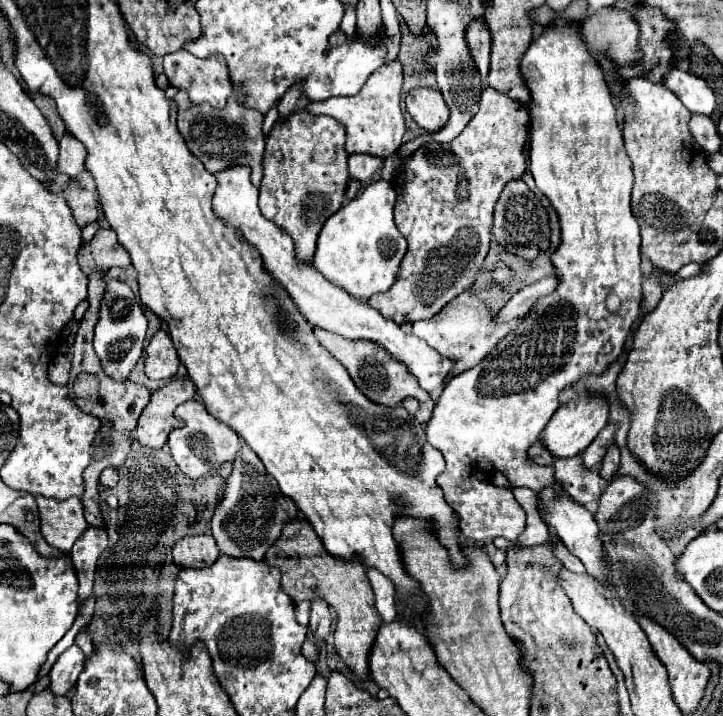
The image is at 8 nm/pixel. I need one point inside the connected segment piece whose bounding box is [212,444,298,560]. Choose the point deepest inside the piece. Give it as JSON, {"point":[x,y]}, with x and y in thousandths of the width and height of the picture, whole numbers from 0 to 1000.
{"point":[350,712]}

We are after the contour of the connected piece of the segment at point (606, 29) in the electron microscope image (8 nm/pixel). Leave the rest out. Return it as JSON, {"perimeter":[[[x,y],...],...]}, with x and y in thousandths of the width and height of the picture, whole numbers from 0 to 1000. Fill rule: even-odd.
{"perimeter":[[[833,11],[805,34],[805,42],[816,67],[830,73],[844,70],[860,89],[874,89],[882,81],[882,36],[871,17]]]}

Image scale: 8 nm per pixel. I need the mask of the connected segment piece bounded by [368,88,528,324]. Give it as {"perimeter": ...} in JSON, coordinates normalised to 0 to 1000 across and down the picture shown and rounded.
{"perimeter":[[[672,123],[664,137],[661,159],[645,173],[639,187],[633,187],[622,201],[586,201],[584,207],[553,223],[556,232],[548,237],[548,246],[542,251],[550,274],[545,288],[545,310],[564,338],[564,352],[553,366],[553,377],[542,402],[528,411],[517,411],[509,419],[515,430],[520,430],[531,444],[545,447],[548,453],[589,447],[606,439],[611,427],[617,427],[625,416],[631,416],[656,397],[658,383],[664,380],[664,372],[675,352],[683,285],[700,254],[722,249],[722,243],[728,240],[728,193],[728,148],[700,137],[683,123]]]}

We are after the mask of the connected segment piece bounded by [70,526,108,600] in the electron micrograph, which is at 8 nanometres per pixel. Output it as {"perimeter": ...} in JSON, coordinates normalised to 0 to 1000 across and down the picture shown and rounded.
{"perimeter":[[[122,736],[113,746],[111,754],[102,760],[97,768],[108,810],[111,810],[111,838],[127,830],[127,816],[130,816],[130,799],[133,799],[133,782],[141,774],[141,768],[149,760],[149,749],[144,740]]]}

